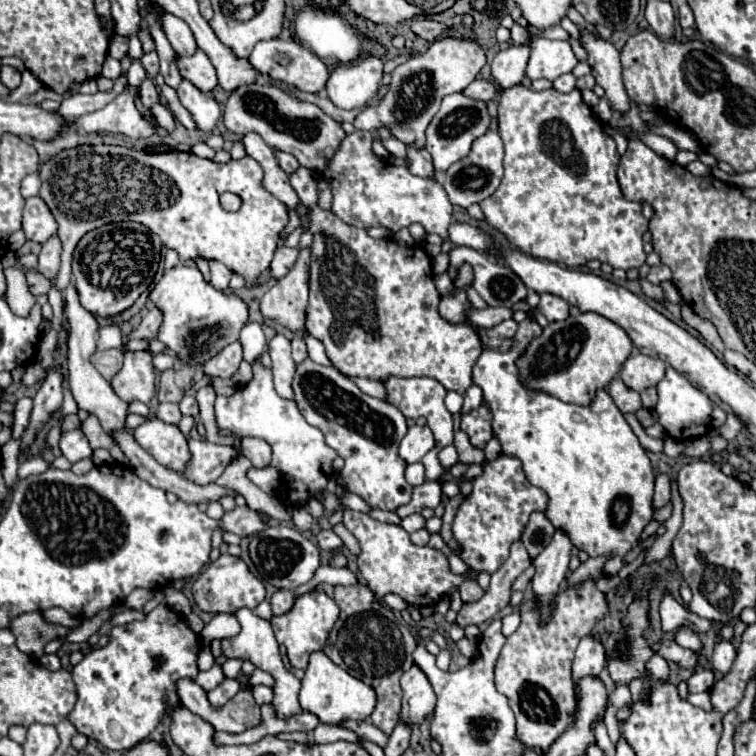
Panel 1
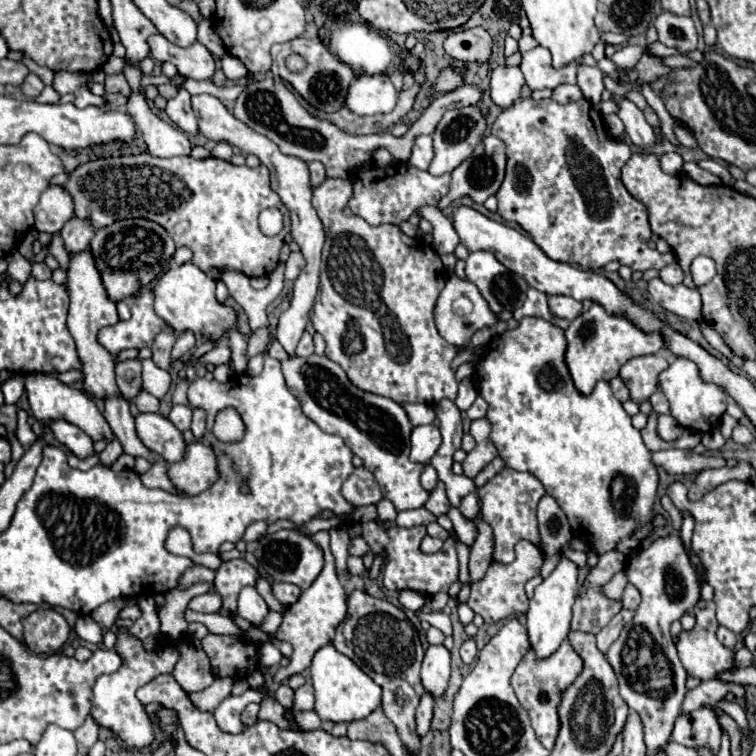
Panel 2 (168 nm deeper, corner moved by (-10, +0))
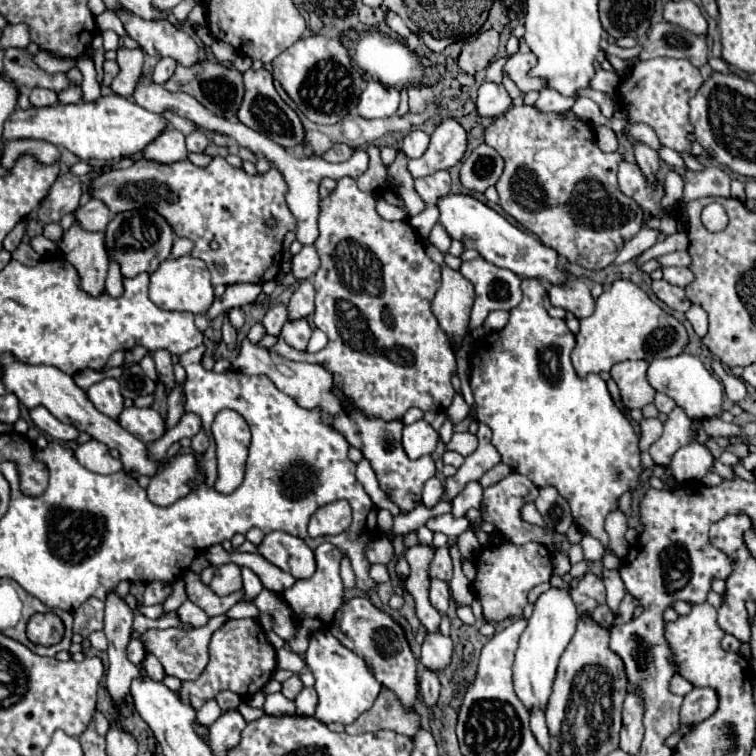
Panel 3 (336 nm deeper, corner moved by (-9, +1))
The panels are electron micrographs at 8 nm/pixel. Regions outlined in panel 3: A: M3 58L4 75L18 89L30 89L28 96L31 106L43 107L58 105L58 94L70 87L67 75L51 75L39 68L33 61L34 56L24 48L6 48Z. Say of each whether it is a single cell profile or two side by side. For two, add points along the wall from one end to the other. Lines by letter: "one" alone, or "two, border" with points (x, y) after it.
A: two, border (30, 89), (35, 86), (41, 86), (52, 89), (56, 93)

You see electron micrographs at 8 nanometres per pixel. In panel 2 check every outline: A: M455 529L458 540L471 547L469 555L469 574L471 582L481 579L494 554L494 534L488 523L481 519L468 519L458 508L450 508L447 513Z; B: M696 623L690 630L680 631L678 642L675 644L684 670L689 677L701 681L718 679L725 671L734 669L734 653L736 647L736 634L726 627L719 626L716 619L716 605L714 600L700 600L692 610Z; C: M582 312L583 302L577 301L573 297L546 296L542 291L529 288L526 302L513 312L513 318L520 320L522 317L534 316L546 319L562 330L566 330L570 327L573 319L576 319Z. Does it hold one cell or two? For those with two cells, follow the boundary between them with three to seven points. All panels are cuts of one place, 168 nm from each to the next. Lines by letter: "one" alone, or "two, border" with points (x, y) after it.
A: two, border (477, 519), (477, 535), (471, 546)
B: two, border (718, 625), (715, 630), (717, 638), (732, 650)
C: two, border (547, 296), (546, 302), (549, 310), (556, 317), (567, 318), (571, 321)

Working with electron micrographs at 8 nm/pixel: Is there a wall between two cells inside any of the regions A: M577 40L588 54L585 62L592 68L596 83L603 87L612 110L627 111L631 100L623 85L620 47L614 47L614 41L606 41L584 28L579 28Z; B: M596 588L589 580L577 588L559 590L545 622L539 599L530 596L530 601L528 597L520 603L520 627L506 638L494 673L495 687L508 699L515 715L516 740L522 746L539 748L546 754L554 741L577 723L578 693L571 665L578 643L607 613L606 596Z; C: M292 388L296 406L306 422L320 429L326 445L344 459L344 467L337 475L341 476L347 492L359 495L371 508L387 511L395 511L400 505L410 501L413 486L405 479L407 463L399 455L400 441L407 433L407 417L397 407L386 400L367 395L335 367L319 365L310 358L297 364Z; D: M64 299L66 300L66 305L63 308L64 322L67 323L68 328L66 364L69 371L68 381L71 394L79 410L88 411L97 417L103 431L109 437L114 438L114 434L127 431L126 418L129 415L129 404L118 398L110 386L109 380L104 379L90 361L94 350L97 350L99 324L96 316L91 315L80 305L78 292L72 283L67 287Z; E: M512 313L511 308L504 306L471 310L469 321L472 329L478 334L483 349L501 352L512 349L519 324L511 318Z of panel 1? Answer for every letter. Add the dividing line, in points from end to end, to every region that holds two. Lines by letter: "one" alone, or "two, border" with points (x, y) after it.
A: one
B: one
C: one
D: one
E: two, border (511, 318), (502, 319), (488, 327), (472, 326)

